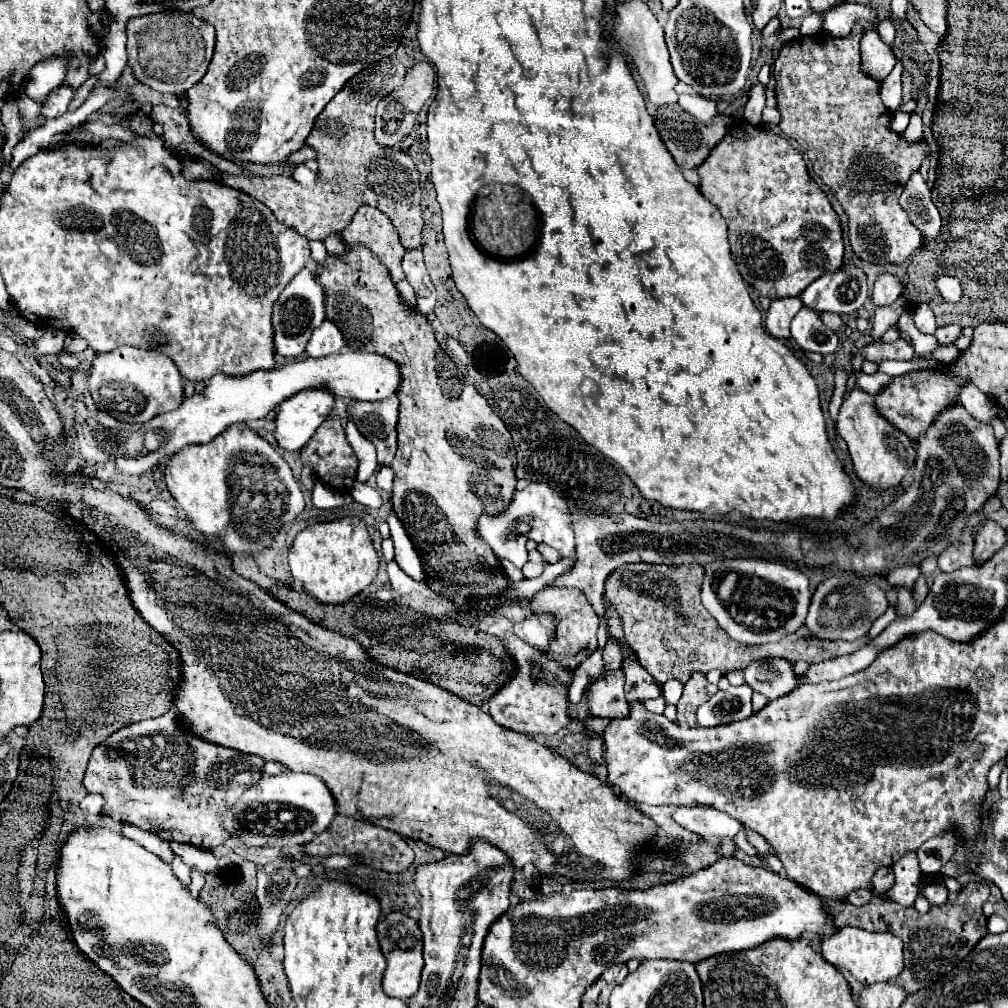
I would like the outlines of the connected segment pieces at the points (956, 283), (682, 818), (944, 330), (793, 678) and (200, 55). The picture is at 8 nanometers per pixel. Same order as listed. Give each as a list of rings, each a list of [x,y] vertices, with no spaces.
[[[937,275],[935,285],[945,301],[959,301],[961,299],[961,281],[951,275]]]
[[[677,807],[673,821],[693,831],[705,841],[717,841],[721,837],[733,837],[741,829],[741,823],[713,807]]]
[[[945,325],[945,327],[939,327],[939,329],[935,331],[935,337],[937,337],[937,341],[939,341],[941,345],[953,343],[959,335],[961,335],[961,327],[959,327],[959,325]]]
[[[783,657],[755,659],[745,667],[745,683],[765,695],[767,699],[777,699],[797,687],[799,675],[793,671],[793,663]]]
[[[161,11],[145,17],[133,17],[127,23],[127,65],[133,77],[155,91],[183,97],[195,85],[211,63],[215,49],[215,27],[185,11]]]

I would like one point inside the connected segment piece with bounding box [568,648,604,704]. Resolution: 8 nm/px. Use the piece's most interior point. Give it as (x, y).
(589, 671)

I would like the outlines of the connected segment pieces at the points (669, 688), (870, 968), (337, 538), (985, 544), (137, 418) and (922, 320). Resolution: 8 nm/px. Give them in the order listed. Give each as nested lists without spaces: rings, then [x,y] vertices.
[[[671,679],[671,681],[666,682],[666,693],[664,695],[667,696],[667,702],[677,704],[681,699],[681,693],[683,693],[683,685],[677,679]]]
[[[841,927],[835,935],[823,937],[823,957],[837,969],[847,969],[857,981],[871,985],[889,981],[903,971],[903,941],[891,933],[871,933],[857,927]]]
[[[343,517],[329,523],[315,523],[297,533],[289,551],[289,567],[295,581],[321,603],[345,603],[359,595],[377,575],[379,559],[373,549],[367,525],[357,517]]]
[[[989,521],[977,535],[975,549],[973,549],[973,563],[985,563],[989,561],[997,549],[1001,549],[1007,543],[1005,529],[1001,529],[995,521]]]
[[[117,347],[109,353],[101,353],[95,357],[93,361],[93,369],[89,375],[89,389],[91,389],[91,397],[95,401],[95,405],[109,413],[111,417],[115,417],[117,421],[123,423],[145,423],[149,419],[153,419],[155,415],[173,411],[181,405],[183,401],[183,377],[177,369],[177,365],[163,353],[157,351],[141,351],[137,347]]]
[[[915,305],[913,307],[913,319],[915,319],[917,329],[923,333],[933,333],[937,329],[935,315],[933,315],[929,305]]]

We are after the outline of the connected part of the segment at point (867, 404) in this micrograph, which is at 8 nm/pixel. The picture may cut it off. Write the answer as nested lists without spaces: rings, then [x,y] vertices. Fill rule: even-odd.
[[[853,389],[849,397],[845,397],[837,431],[845,439],[847,447],[851,449],[851,459],[855,467],[855,475],[871,489],[875,491],[887,491],[893,487],[899,487],[907,475],[907,471],[915,463],[915,449],[909,437],[901,431],[897,431],[891,423],[887,423],[875,409],[873,395],[867,395],[859,389]]]

